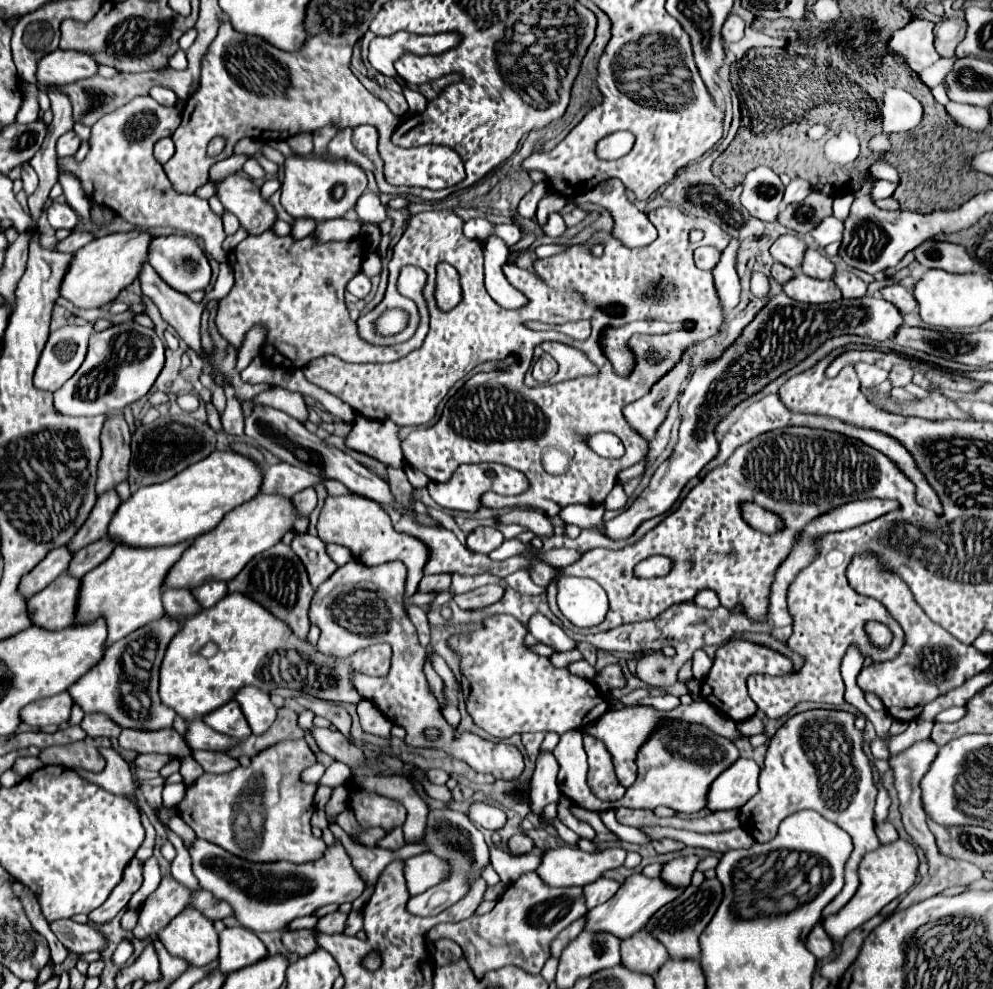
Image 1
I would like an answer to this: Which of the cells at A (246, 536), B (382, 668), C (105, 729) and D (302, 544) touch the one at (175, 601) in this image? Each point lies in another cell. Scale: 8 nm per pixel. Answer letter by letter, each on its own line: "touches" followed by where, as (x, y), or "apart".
A: touches (177, 588)
B: touches (191, 615)
C: apart
D: apart

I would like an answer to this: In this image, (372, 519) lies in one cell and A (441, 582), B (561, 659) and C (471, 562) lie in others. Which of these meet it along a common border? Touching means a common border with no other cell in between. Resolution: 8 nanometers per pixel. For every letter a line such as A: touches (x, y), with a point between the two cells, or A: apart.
A: touches (418, 583)
B: apart
C: touches (421, 540)

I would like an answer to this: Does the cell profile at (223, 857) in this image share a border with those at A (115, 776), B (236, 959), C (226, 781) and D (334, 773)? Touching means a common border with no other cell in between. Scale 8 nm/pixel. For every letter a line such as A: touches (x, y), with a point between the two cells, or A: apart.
A: apart
B: touches (248, 928)
C: touches (259, 862)
D: apart

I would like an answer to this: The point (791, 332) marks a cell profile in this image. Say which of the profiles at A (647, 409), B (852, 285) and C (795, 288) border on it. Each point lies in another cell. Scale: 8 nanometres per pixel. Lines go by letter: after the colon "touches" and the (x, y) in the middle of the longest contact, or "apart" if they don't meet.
A: touches (684, 386)
B: touches (853, 298)
C: touches (809, 303)

